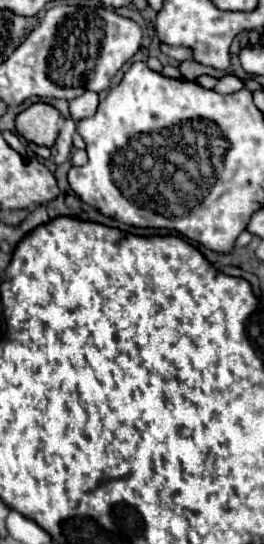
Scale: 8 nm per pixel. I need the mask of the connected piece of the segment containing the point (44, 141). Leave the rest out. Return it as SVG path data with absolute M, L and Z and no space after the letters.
M36 102L16 116L16 132L38 146L52 146L58 136L60 112L46 102Z

